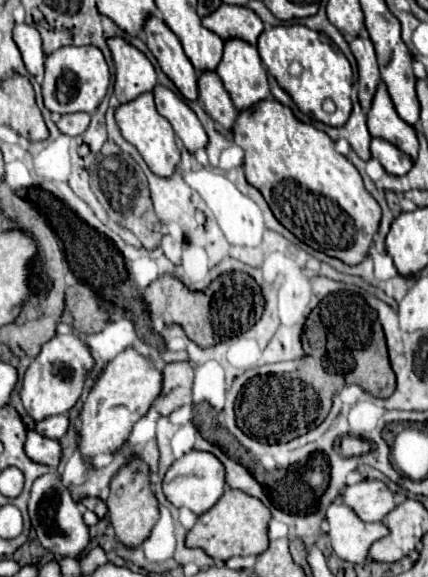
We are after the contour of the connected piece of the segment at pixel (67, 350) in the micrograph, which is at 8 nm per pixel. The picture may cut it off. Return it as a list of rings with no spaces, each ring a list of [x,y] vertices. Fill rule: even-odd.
[[[68,332],[62,336],[52,338],[42,346],[42,352],[32,360],[28,370],[24,372],[22,378],[22,388],[20,388],[20,400],[28,412],[28,416],[34,422],[40,422],[48,416],[64,414],[68,412],[80,398],[84,380],[88,372],[92,370],[92,356],[90,348],[82,344],[82,336]]]

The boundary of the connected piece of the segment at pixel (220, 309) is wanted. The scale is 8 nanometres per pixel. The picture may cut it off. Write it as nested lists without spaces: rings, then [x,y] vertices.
[[[238,274],[238,278],[220,276],[206,288],[206,292],[190,292],[180,280],[172,276],[162,276],[142,292],[142,300],[152,320],[160,320],[166,326],[182,326],[186,336],[200,348],[220,344],[250,330],[264,310],[260,288],[246,274]]]

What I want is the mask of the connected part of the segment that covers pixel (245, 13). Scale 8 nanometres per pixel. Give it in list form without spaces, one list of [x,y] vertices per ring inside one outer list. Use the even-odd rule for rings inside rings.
[[[222,4],[216,12],[202,18],[202,24],[210,32],[218,34],[222,40],[238,38],[252,46],[256,46],[260,32],[264,30],[264,24],[256,16],[256,12],[252,12],[246,6],[230,6],[230,4]]]

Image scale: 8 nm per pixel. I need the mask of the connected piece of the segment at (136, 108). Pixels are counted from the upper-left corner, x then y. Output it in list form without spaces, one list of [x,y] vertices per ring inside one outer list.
[[[148,92],[128,104],[118,106],[116,108],[116,122],[118,122],[120,134],[124,136],[124,140],[130,142],[140,152],[140,156],[144,158],[148,168],[160,178],[170,178],[176,172],[176,166],[180,162],[180,150],[176,146],[176,136],[174,136],[170,122],[158,114],[152,98],[154,96]]]

